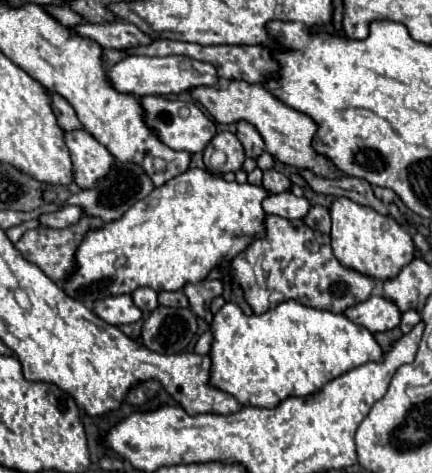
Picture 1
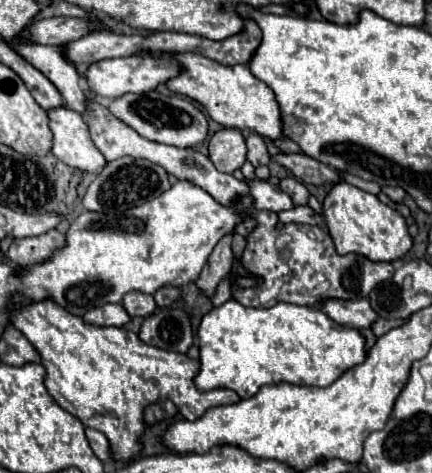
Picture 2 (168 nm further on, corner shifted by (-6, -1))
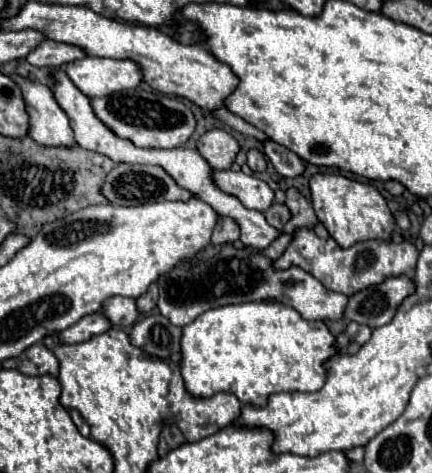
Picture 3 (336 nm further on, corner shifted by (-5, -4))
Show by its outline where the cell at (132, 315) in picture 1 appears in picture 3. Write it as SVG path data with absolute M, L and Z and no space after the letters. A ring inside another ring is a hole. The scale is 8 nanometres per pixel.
M95 312L95 314L89 314L85 318L81 318L77 324L69 326L67 330L63 330L59 334L61 342L69 342L69 344L77 344L77 342L85 342L89 340L91 336L97 336L97 334L103 334L111 328L111 322L109 318L105 318L101 312Z

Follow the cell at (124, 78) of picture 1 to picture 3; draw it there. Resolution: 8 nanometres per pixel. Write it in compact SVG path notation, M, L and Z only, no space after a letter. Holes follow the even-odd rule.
M85 56L83 60L67 64L67 76L89 98L101 98L137 88L143 80L143 70L133 60Z

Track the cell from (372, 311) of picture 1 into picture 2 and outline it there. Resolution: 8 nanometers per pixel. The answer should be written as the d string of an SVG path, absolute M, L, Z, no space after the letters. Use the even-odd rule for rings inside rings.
M322 299L320 309L326 315L330 315L330 319L334 319L336 323L350 327L350 329L370 327L378 319L378 315L372 311L368 299L350 299L350 301Z

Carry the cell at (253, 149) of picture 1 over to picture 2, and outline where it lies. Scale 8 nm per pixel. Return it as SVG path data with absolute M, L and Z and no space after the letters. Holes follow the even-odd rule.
M252 133L246 137L246 145L248 145L248 161L258 167L258 165L268 165L270 161L270 155L268 155L268 149L266 149L266 141Z

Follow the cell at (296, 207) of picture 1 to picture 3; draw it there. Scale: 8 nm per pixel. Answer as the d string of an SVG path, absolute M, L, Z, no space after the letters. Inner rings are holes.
M213 170L213 178L223 192L237 196L245 208L267 212L269 206L275 202L275 194L269 184L255 176L233 170Z

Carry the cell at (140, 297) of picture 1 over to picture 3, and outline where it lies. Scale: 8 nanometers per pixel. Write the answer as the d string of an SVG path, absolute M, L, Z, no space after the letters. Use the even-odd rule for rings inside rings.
M125 296L109 298L109 302L105 302L105 306L103 306L103 314L111 320L113 326L119 326L119 328L133 326L135 320L139 318L139 310L137 310L135 300L125 298Z

